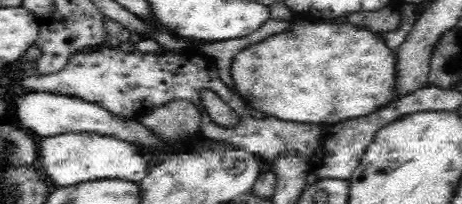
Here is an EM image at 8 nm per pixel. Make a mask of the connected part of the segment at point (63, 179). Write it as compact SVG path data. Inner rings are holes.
M65 132L51 138L47 136L39 142L38 156L39 167L53 187L109 179L141 182L148 173L148 158L139 153L133 144L94 132Z

